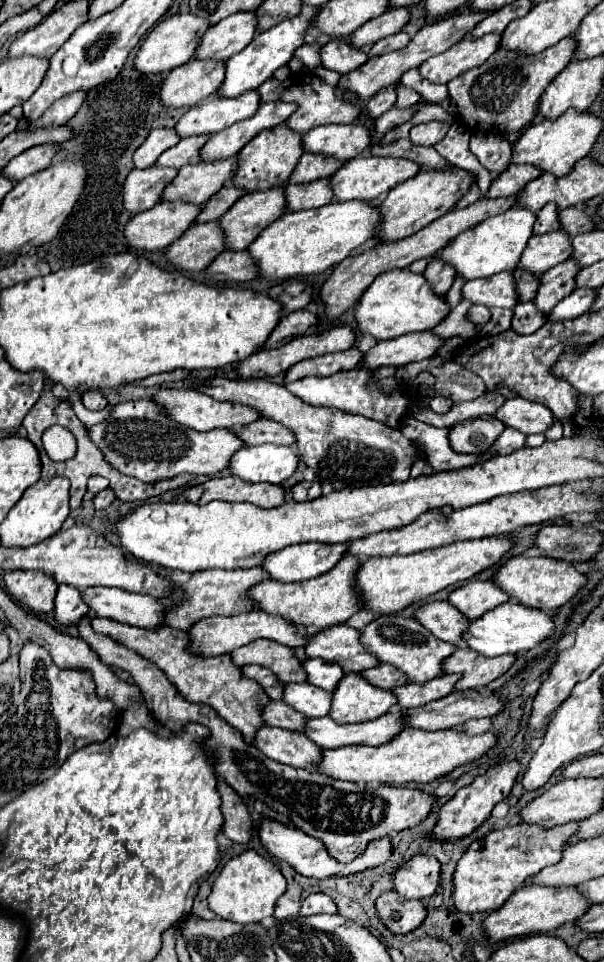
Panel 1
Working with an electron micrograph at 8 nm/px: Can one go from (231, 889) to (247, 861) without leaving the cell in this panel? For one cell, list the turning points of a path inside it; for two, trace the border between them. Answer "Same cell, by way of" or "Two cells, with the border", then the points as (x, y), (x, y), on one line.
Same cell, by way of (242, 876)

